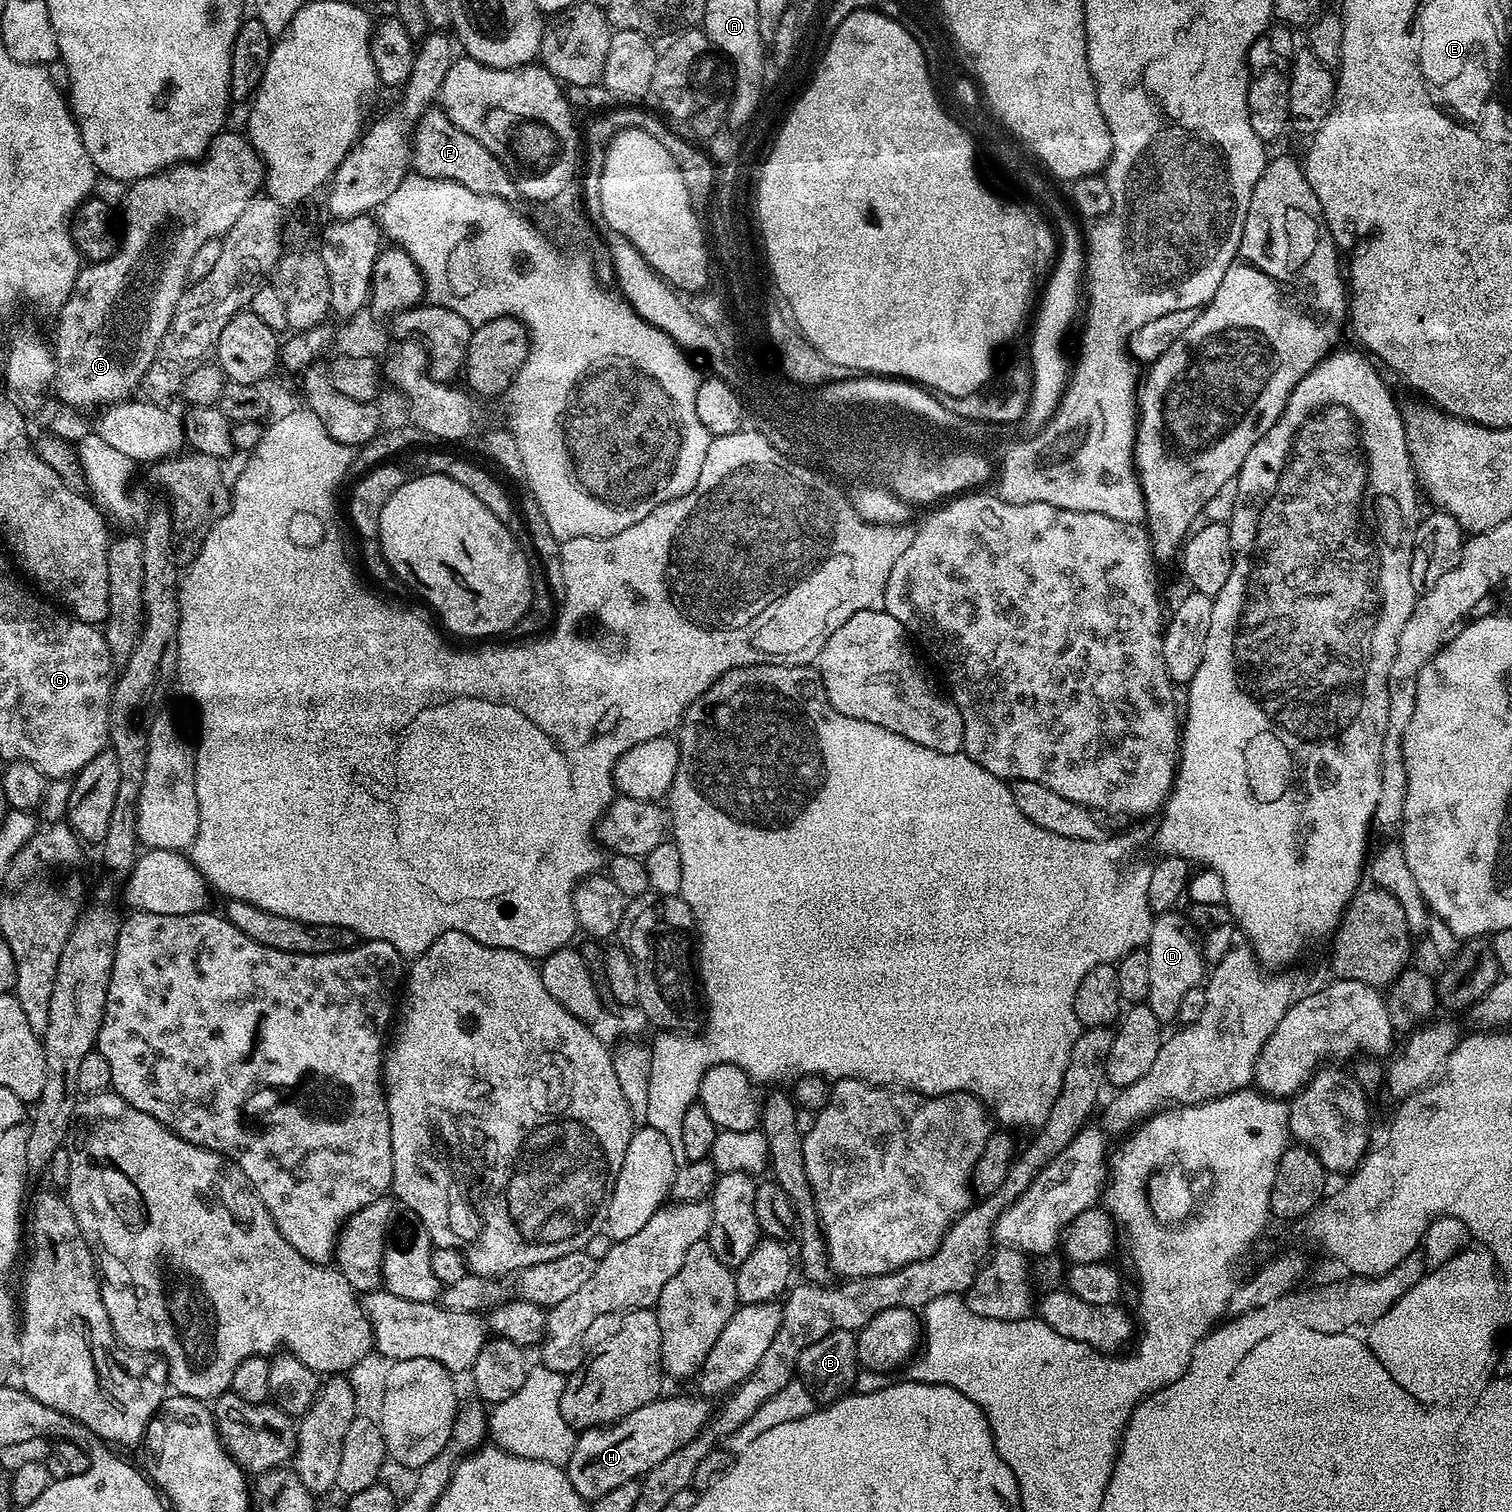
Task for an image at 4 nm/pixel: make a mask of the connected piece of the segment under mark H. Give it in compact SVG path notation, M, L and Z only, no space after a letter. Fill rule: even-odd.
M666 1396L652 1400L646 1406L638 1406L634 1414L626 1414L626 1418L607 1427L586 1428L577 1435L566 1471L570 1486L574 1486L586 1502L602 1498L602 1494L614 1490L614 1486L622 1486L622 1482L643 1477L644 1473L658 1466L662 1458L670 1458L674 1450L693 1440L713 1415L713 1405L708 1405L711 1403L707 1399Z

